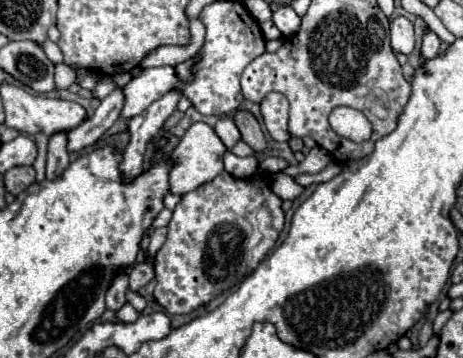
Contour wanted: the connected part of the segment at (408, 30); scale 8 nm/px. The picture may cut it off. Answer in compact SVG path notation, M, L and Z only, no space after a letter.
M394 17L390 23L390 37L392 49L396 53L410 55L414 49L414 27L406 17Z

